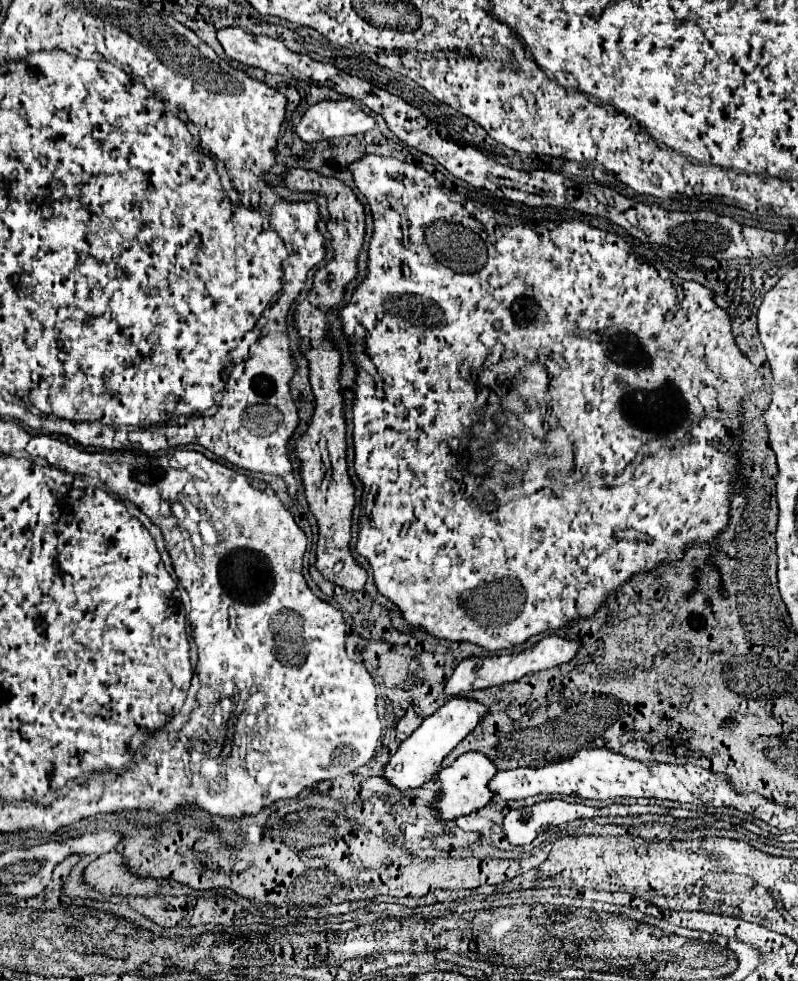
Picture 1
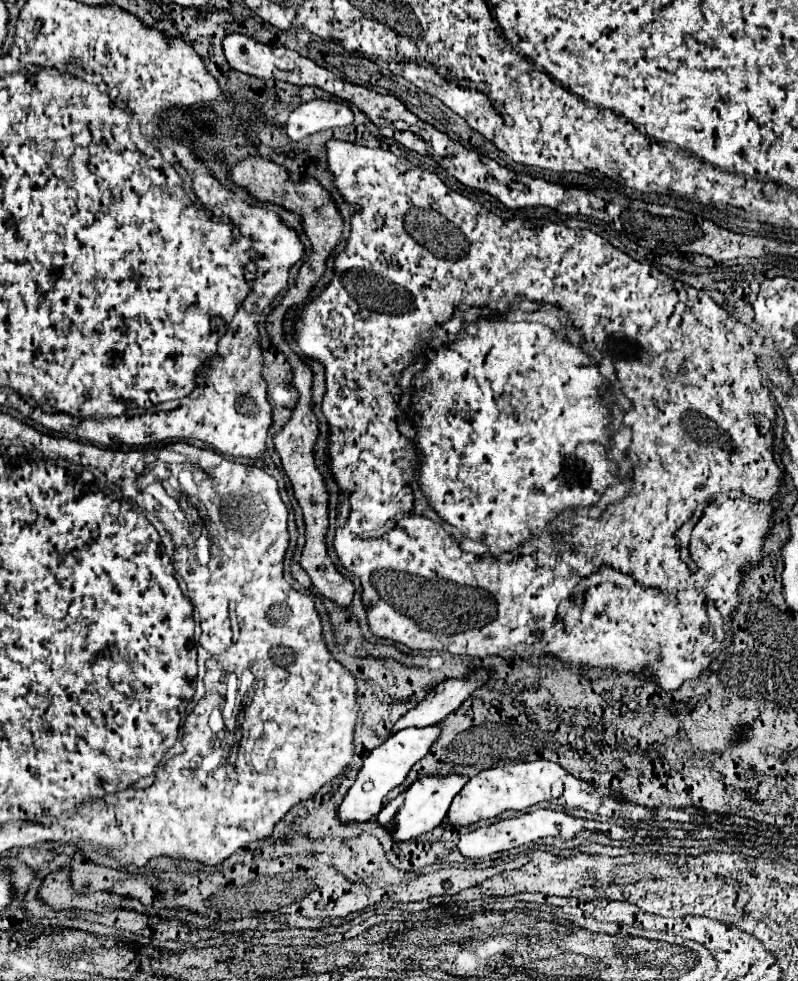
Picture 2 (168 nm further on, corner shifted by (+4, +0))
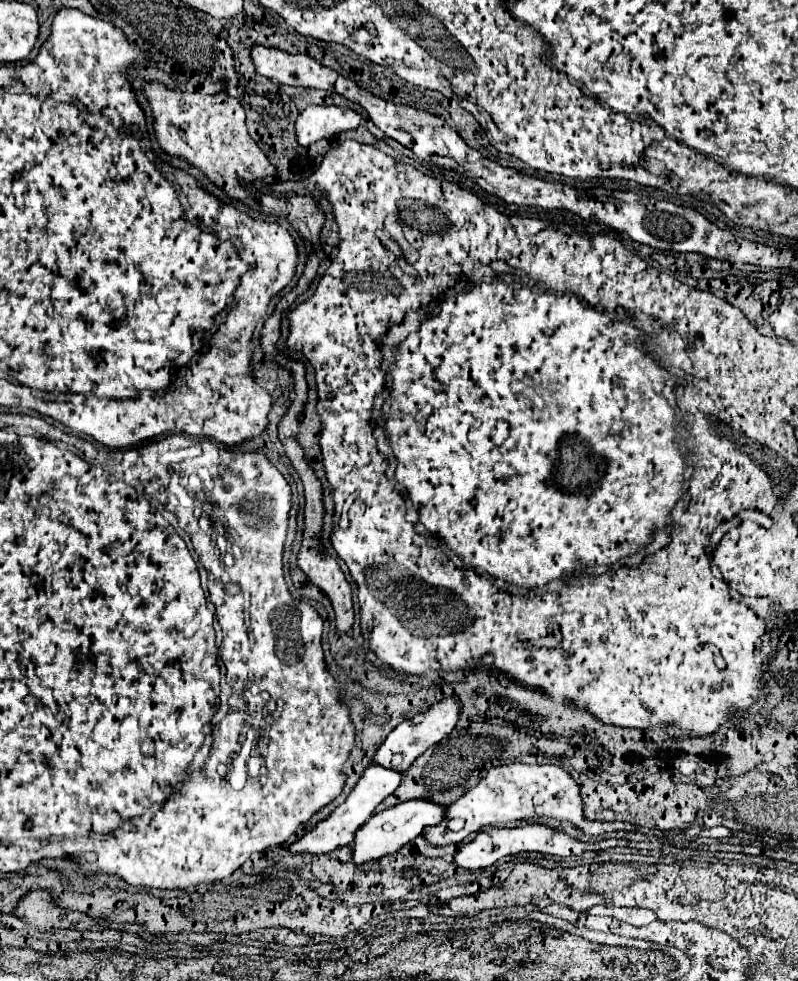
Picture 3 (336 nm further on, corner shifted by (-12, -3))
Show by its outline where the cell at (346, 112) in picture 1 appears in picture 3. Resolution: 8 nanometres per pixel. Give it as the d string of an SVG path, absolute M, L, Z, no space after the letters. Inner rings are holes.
M324 105L308 107L296 119L296 139L300 145L312 145L320 139L338 135L342 131L356 129L362 123L362 115L348 107Z

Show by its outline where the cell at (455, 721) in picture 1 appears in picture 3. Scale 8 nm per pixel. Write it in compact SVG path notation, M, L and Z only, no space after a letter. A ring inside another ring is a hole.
M370 765L360 781L356 783L356 787L352 789L352 793L348 795L348 799L336 807L336 811L326 819L326 821L320 821L316 825L314 831L308 831L302 839L298 839L294 845L290 845L290 851L292 853L328 853L340 845L350 845L352 839L356 837L356 831L372 817L374 809L388 797L392 795L400 783L404 781L404 773L402 771L390 771L386 767L380 767L380 765Z

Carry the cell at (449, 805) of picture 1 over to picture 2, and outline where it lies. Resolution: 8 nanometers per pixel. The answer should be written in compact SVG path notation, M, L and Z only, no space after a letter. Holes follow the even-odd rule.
M424 776L420 780L416 780L406 792L398 794L394 800L388 800L382 804L380 812L374 816L374 822L380 824L382 828L390 830L390 836L394 842L404 842L404 840L412 840L424 832L434 830L438 824L442 824L454 796L462 790L462 786L466 784L466 776Z

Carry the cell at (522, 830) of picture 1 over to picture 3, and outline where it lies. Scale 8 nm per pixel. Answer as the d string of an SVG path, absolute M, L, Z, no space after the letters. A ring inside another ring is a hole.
M526 823L522 827L514 827L514 829L484 829L476 835L476 839L464 847L458 849L458 853L454 855L454 863L458 867L466 867L466 869L482 869L482 867L490 867L492 863L496 863L498 859L506 857L506 855L516 855L516 853L524 853L524 851L538 851L544 855L560 855L560 857L570 857L570 855L580 855L584 851L602 851L614 847L631 847L638 846L634 841L625 839L610 838L600 841L578 841L570 835L566 835L562 829L552 829L548 825L540 825L540 823Z

